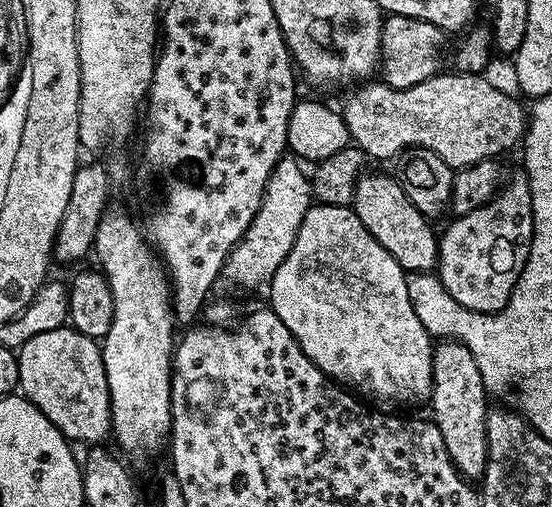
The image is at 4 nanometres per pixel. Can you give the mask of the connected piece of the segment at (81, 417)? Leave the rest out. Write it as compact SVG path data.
M62 325L31 337L26 344L20 346L16 355L19 360L19 389L23 397L33 403L66 439L70 442L86 442L90 446L107 441L112 431L112 407L104 353L97 339L83 336L73 326Z

